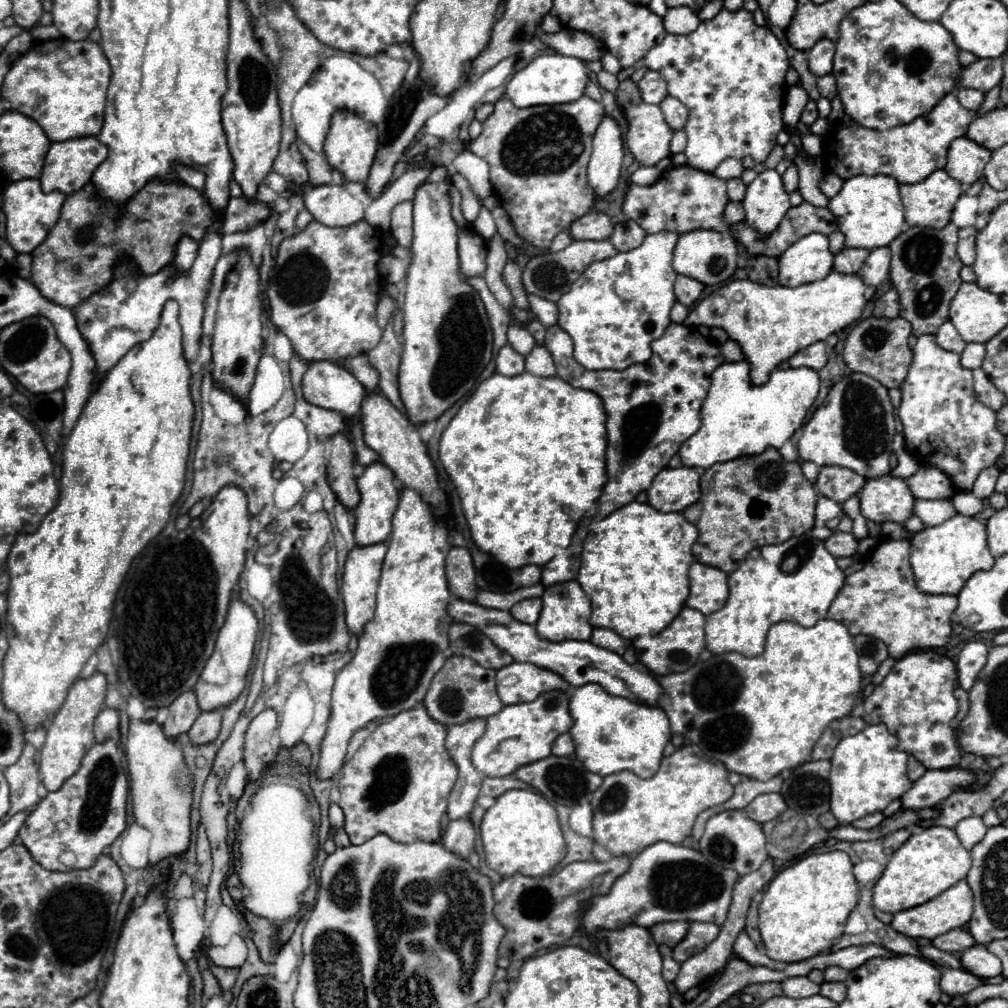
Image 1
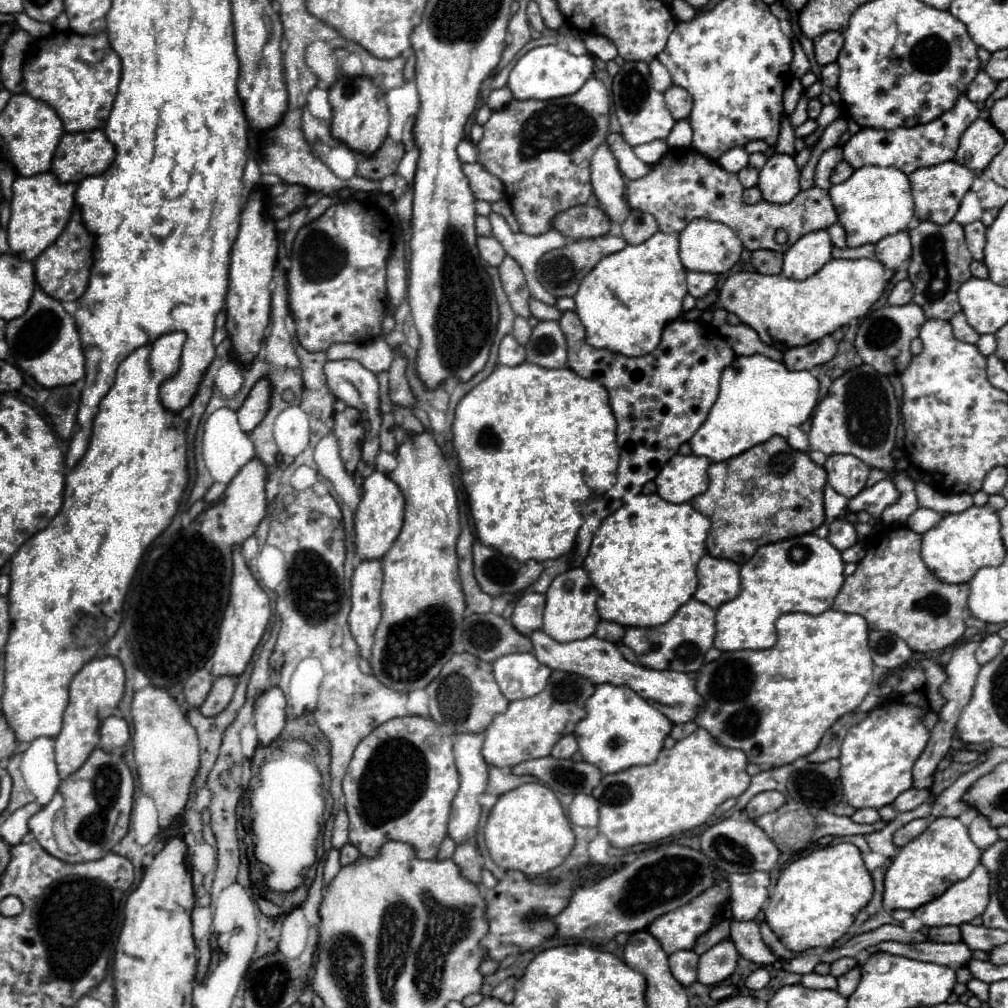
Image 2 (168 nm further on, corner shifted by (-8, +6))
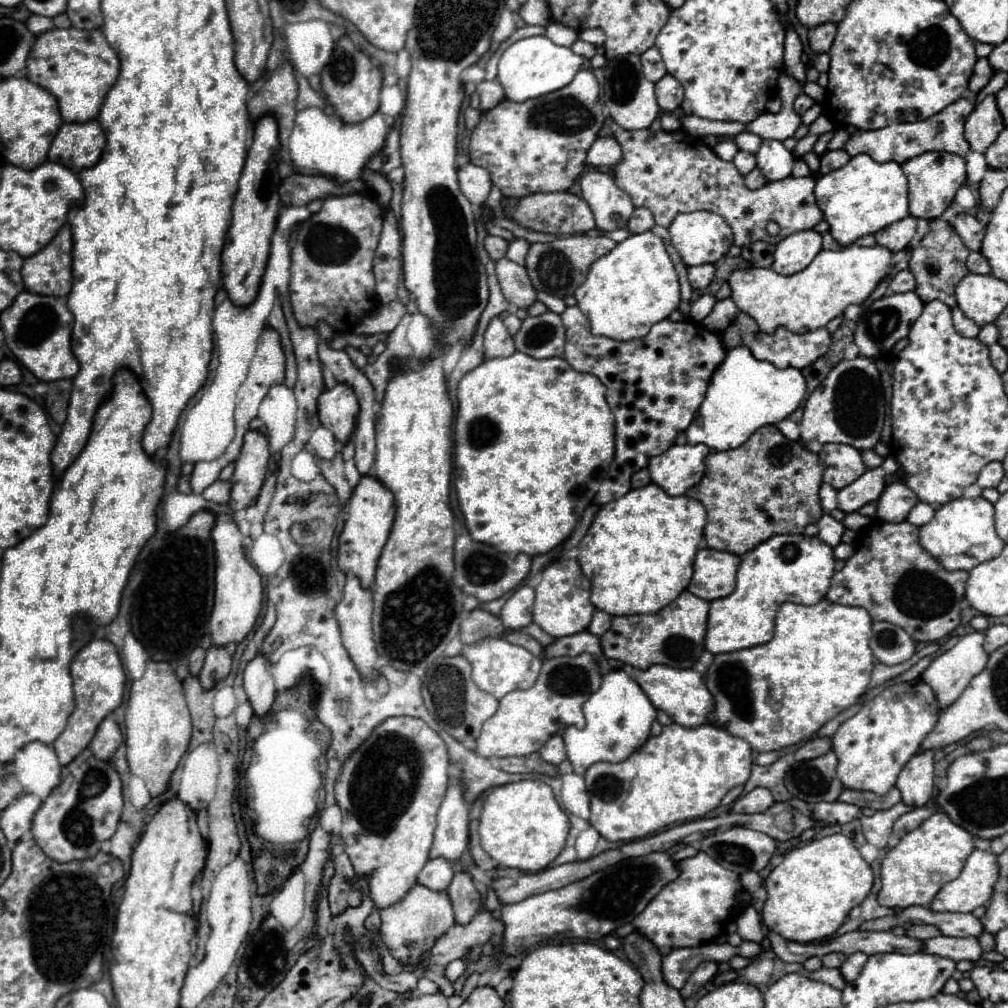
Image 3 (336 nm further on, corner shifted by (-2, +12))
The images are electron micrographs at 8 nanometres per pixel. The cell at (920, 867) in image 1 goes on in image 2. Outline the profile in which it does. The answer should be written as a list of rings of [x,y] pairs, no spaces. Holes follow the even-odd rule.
[[[974,810],[962,813],[958,817],[934,818],[930,826],[918,838],[908,842],[888,866],[884,878],[884,906],[892,910],[914,910],[922,904],[928,904],[930,900],[944,894],[944,890],[948,890],[958,880],[968,878],[976,864],[980,864],[982,850],[992,846],[996,840],[998,830],[990,824],[990,820],[984,814],[976,814]]]

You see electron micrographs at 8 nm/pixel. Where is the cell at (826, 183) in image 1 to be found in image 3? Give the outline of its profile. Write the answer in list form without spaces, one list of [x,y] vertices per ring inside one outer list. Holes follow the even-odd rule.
[[[826,150],[820,156],[820,174],[832,172],[836,168],[842,168],[848,160],[850,160],[850,156],[848,156],[846,150]]]

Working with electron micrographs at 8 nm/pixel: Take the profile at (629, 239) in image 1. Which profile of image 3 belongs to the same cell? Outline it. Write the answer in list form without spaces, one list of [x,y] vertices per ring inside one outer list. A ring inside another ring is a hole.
[[[636,208],[632,218],[628,220],[628,230],[632,234],[640,234],[640,232],[646,232],[646,230],[652,230],[654,226],[654,216],[648,208]]]

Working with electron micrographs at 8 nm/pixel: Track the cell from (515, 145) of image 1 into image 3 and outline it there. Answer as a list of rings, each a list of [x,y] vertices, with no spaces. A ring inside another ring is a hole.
[[[582,70],[566,88],[550,92],[550,96],[540,96],[534,100],[526,100],[522,104],[504,100],[496,108],[482,112],[480,124],[472,130],[470,162],[486,168],[492,176],[492,184],[496,184],[504,196],[528,196],[534,192],[568,190],[580,176],[584,168],[582,160],[586,158],[590,144],[598,138],[598,130],[604,124],[602,104],[598,98],[600,86],[596,76],[590,70]]]

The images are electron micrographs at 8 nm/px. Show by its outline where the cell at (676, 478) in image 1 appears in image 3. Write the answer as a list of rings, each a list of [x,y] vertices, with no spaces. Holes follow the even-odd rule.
[[[684,444],[670,446],[664,454],[650,458],[648,470],[652,482],[658,484],[670,496],[682,496],[688,488],[696,486],[702,480],[706,466],[704,458],[710,452],[704,444]]]

